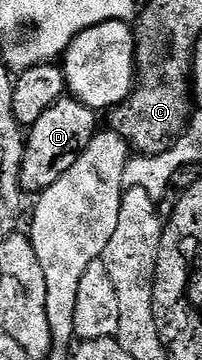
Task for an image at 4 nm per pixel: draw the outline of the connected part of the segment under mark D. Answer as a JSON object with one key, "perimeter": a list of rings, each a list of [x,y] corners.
{"perimeter":[[[63,98],[53,104],[35,124],[29,125],[28,135],[22,149],[22,190],[23,193],[40,194],[52,182],[60,182],[72,166],[88,150],[92,138],[98,135],[99,113],[84,102],[73,98]]]}

